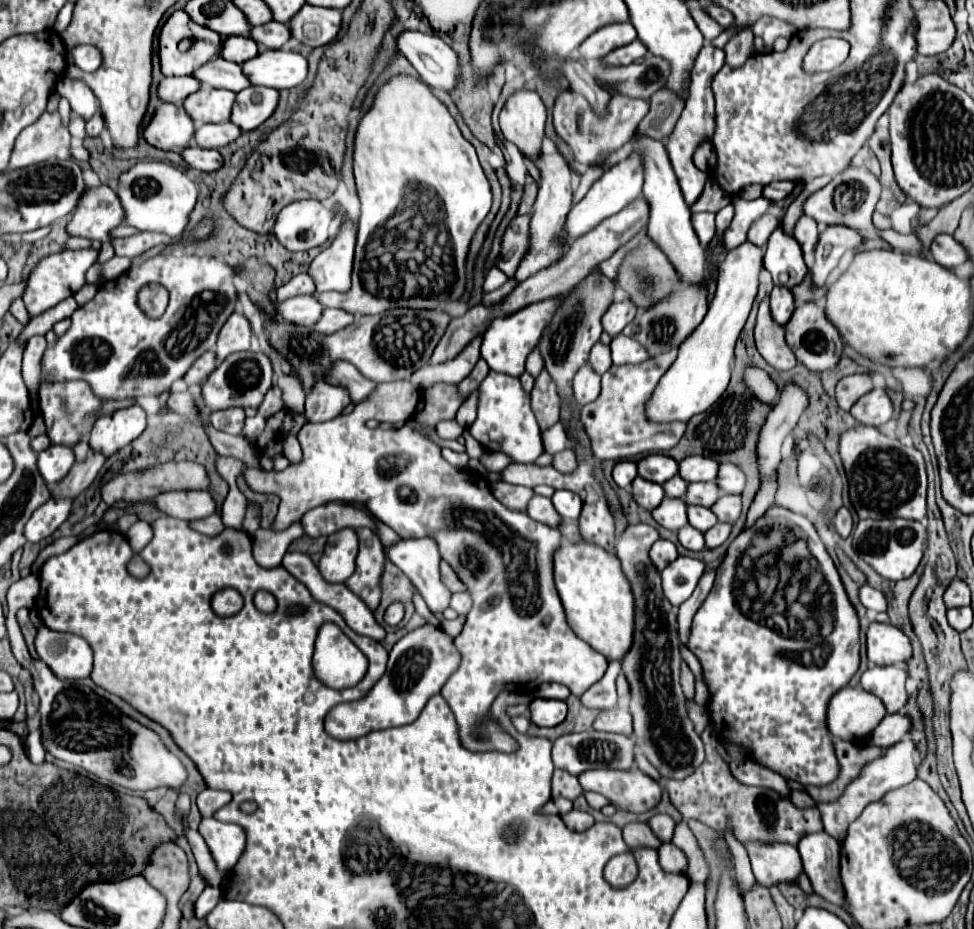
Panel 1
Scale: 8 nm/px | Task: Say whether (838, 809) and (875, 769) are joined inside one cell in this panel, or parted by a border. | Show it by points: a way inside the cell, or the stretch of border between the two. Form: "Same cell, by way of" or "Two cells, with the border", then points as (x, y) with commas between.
Same cell, by way of (851, 798)

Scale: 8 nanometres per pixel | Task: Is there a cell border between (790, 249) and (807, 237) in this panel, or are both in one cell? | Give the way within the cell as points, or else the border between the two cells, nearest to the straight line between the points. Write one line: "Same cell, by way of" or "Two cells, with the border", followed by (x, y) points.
Two cells, with the border (793, 236), (798, 241), (798, 244), (800, 244), (801, 246), (803, 252), (803, 259), (806, 264)

